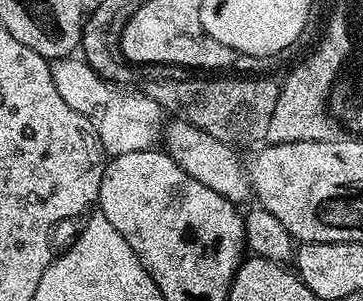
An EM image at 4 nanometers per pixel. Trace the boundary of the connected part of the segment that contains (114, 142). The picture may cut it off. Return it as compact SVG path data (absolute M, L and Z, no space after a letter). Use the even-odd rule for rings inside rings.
M77 56L59 57L50 61L52 83L56 83L56 91L64 98L64 103L72 107L72 111L80 111L96 127L96 135L100 135L102 148L110 157L128 155L136 151L146 151L159 144L158 136L163 136L164 111L152 98L142 91L131 91L126 87L111 85L85 60ZM78 60L78 61L77 61Z

